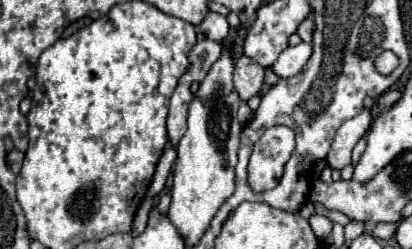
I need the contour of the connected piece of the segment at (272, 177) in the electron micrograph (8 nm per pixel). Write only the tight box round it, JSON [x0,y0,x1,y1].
[249,125,295,191]

